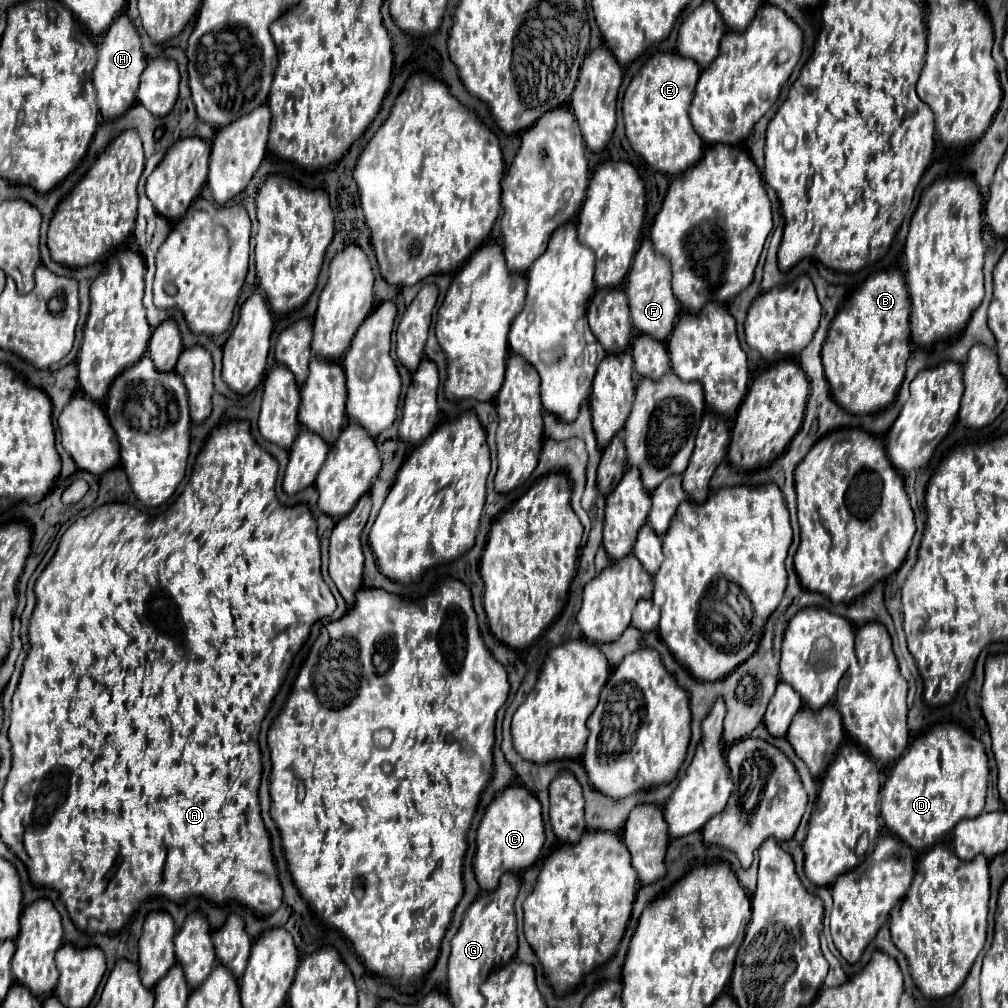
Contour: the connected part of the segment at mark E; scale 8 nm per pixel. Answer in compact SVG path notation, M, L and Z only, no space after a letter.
M653 54L631 80L623 98L623 120L631 148L655 170L679 176L693 168L703 156L703 140L689 118L699 66L679 54Z

